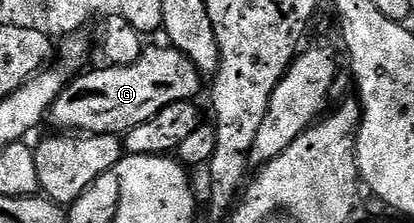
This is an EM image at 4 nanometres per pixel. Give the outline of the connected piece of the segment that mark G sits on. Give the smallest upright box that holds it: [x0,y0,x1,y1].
[49,44,201,135]

